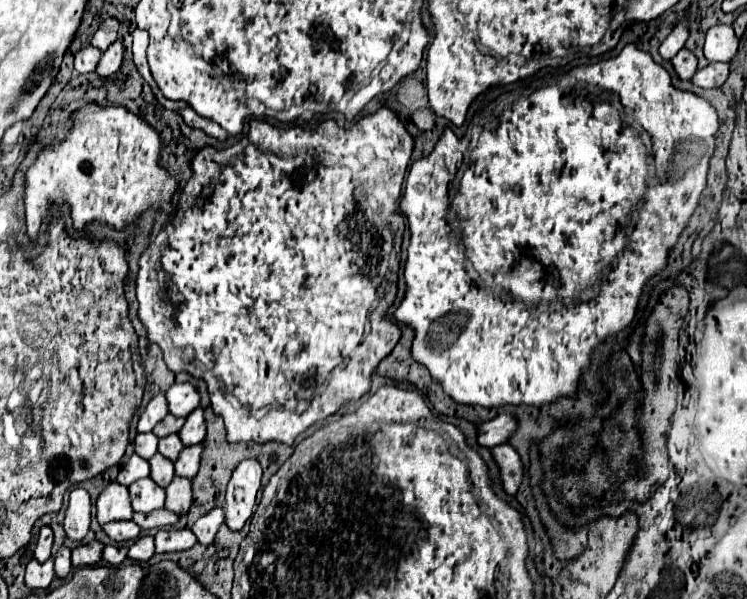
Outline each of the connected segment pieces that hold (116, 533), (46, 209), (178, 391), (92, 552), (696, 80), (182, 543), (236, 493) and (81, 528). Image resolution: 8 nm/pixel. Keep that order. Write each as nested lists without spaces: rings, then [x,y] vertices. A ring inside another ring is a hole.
[[[116,521],[116,523],[106,523],[104,531],[114,539],[114,541],[132,541],[140,535],[140,527],[134,521]]]
[[[84,103],[80,109],[70,115],[72,127],[64,139],[56,139],[44,151],[40,151],[34,165],[24,175],[24,211],[27,233],[34,243],[42,222],[54,207],[68,205],[72,211],[72,227],[76,233],[86,231],[94,221],[108,225],[116,231],[124,231],[130,225],[136,225],[142,213],[154,209],[158,213],[174,215],[172,197],[178,191],[178,177],[160,165],[162,157],[162,135],[154,129],[140,113],[132,113],[126,107],[102,107],[98,103]]]
[[[174,383],[166,391],[166,399],[170,413],[178,417],[190,415],[190,411],[194,411],[200,405],[200,393],[192,383]]]
[[[90,541],[86,545],[80,545],[72,551],[72,565],[82,567],[82,565],[98,565],[102,561],[102,543],[100,541]]]
[[[710,63],[708,67],[700,69],[692,77],[692,83],[698,87],[704,87],[704,89],[722,87],[726,83],[728,75],[730,75],[730,63]]]
[[[160,529],[154,535],[154,541],[156,541],[156,553],[184,551],[196,545],[194,533],[190,529]]]
[[[246,459],[242,461],[236,471],[232,473],[232,479],[228,483],[226,493],[226,525],[234,531],[242,529],[244,523],[254,513],[256,493],[260,489],[262,481],[262,465],[258,459]]]
[[[82,487],[72,489],[70,493],[70,505],[64,519],[64,531],[70,539],[82,541],[86,533],[90,531],[90,519],[92,519],[92,501],[90,493]]]

